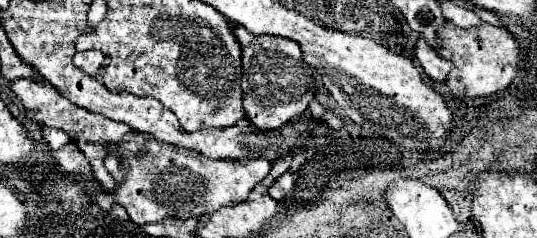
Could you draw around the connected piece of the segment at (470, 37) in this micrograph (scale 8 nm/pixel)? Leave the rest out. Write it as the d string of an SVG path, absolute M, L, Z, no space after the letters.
M447 21L443 29L437 31L441 39L439 55L453 61L455 69L447 75L447 85L453 95L457 97L481 97L481 95L493 95L497 91L507 89L517 71L519 71L519 47L513 35L505 27L495 27L489 23L483 23L481 27L473 29L459 29L453 23Z

